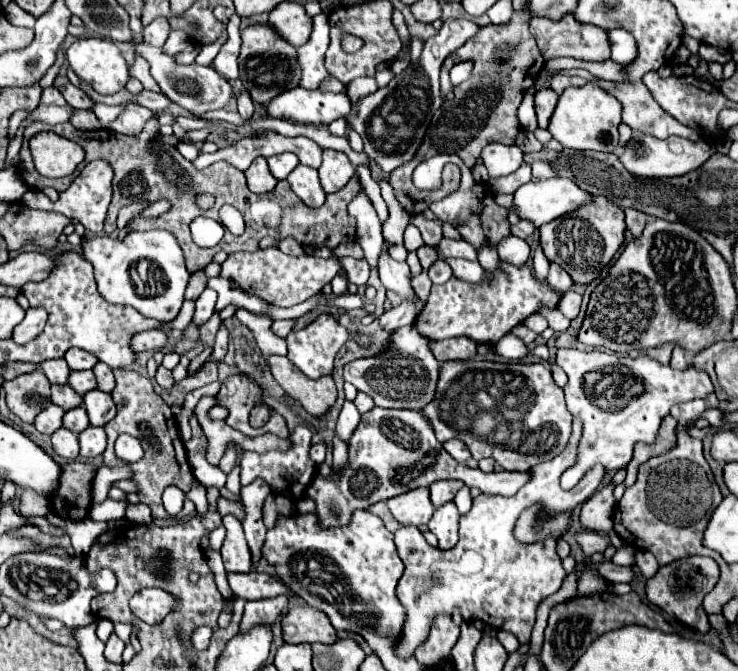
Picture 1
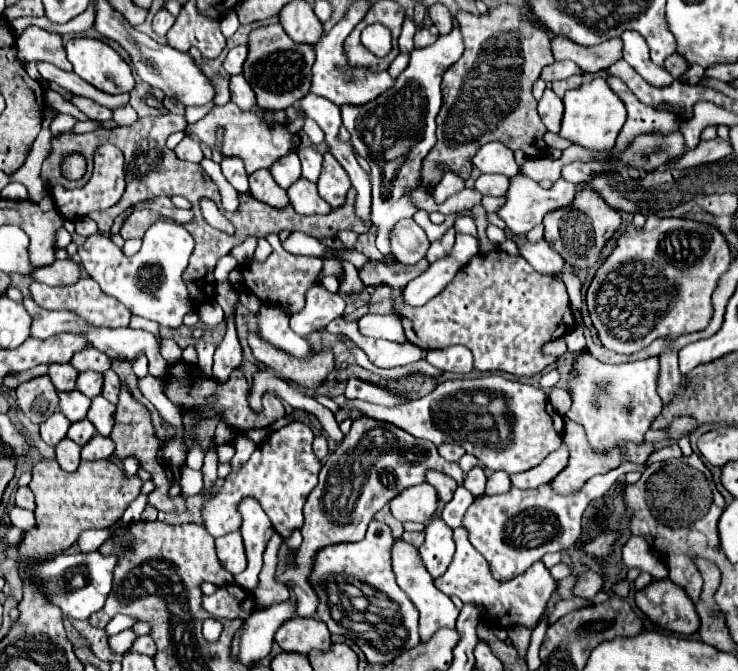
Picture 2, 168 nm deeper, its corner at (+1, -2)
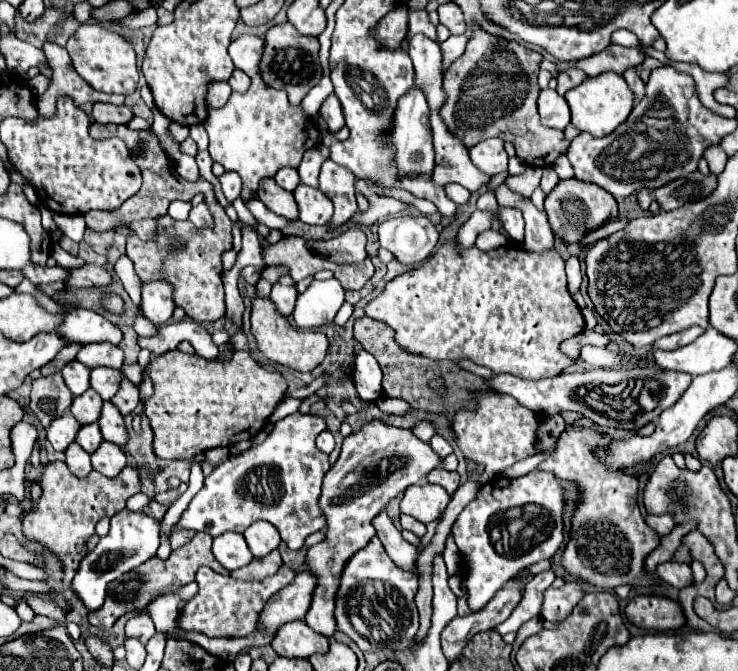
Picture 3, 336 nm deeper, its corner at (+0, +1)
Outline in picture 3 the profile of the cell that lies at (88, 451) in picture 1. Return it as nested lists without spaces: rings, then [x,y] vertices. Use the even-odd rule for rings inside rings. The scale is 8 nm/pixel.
[[[102,442],[94,454],[90,454],[94,470],[106,474],[106,476],[116,476],[124,466],[126,466],[126,456],[124,450],[118,444],[112,442]]]

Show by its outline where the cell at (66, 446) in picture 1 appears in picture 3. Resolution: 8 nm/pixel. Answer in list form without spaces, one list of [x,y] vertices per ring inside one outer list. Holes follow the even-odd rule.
[[[72,442],[68,448],[66,448],[66,466],[70,468],[70,472],[78,478],[82,476],[88,476],[90,470],[92,470],[92,464],[90,464],[90,454],[80,448],[76,442]]]

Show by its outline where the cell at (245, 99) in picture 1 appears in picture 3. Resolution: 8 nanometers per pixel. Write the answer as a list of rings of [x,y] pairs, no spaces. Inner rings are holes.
[[[236,68],[234,74],[230,76],[228,84],[230,84],[230,88],[232,88],[234,92],[246,92],[246,90],[250,88],[250,78],[248,78],[248,74],[244,74],[242,70]]]

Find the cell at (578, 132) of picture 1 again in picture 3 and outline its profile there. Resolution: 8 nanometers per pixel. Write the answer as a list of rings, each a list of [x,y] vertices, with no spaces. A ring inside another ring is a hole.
[[[602,72],[594,78],[586,78],[578,88],[572,88],[570,92],[566,92],[564,98],[572,112],[572,124],[580,132],[588,132],[596,138],[612,134],[628,118],[634,106],[632,92],[628,90],[624,78],[616,72]]]

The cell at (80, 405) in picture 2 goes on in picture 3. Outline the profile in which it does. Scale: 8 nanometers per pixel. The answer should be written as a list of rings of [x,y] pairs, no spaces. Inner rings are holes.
[[[88,388],[88,392],[74,396],[70,412],[80,424],[90,424],[98,420],[100,408],[102,408],[102,398],[92,388]]]

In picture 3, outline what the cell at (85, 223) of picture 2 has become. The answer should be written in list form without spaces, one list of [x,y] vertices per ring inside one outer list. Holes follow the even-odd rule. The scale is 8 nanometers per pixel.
[[[54,214],[54,222],[58,228],[62,228],[62,232],[72,238],[74,242],[80,242],[84,238],[84,230],[86,230],[86,224],[84,224],[84,218],[80,214],[76,216],[62,216],[62,214]]]

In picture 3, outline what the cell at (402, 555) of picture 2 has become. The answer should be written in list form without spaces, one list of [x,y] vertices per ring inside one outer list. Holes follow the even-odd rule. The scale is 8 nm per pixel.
[[[380,512],[374,518],[374,528],[376,528],[376,534],[382,540],[388,556],[392,558],[392,562],[398,564],[398,568],[408,570],[416,578],[420,578],[420,572],[418,572],[418,556],[420,556],[418,554],[418,548],[402,538],[400,530],[394,528],[394,524],[388,518],[386,512]]]

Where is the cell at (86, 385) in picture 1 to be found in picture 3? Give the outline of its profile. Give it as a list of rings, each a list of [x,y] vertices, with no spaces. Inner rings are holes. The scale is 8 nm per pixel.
[[[92,368],[90,372],[90,388],[100,394],[102,400],[110,400],[114,392],[118,392],[120,370],[112,368]]]

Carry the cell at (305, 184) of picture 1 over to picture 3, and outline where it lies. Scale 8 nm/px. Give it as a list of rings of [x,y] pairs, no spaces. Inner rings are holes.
[[[298,184],[294,198],[300,210],[300,220],[304,224],[330,224],[332,202],[318,188]]]

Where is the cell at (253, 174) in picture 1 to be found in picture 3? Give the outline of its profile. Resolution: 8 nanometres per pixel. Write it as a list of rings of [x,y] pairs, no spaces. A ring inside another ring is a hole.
[[[262,178],[258,186],[258,198],[270,208],[272,212],[288,218],[288,220],[298,220],[298,208],[294,202],[292,192],[286,192],[276,184],[274,178]]]

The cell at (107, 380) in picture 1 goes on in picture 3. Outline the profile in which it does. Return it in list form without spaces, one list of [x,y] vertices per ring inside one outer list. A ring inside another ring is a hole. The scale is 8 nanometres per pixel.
[[[122,374],[122,382],[120,382],[120,388],[118,392],[110,398],[112,404],[122,412],[122,414],[132,414],[138,400],[140,400],[140,394],[138,394],[138,388]]]

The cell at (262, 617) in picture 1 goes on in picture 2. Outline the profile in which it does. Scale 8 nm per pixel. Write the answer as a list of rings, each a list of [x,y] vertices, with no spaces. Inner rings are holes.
[[[273,535],[267,549],[265,549],[263,569],[261,569],[261,575],[259,575],[259,585],[253,589],[257,607],[269,607],[269,603],[281,603],[281,601],[289,599],[287,585],[281,585],[277,581],[277,575],[275,575],[277,553],[279,553],[281,543],[283,543],[281,535]]]

